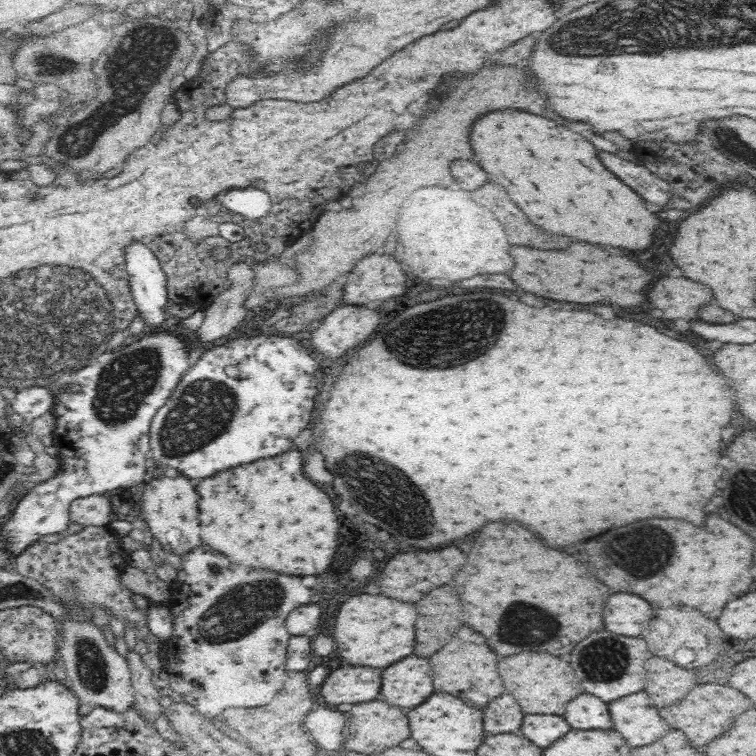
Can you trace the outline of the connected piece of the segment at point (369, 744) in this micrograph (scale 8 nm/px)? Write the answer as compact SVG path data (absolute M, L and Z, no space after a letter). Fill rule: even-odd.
M380 698L356 703L345 715L348 728L344 730L344 744L348 750L356 750L362 754L374 754L374 752L384 752L386 748L396 746L402 740L410 738L406 712L398 706L392 706L389 702L382 702Z

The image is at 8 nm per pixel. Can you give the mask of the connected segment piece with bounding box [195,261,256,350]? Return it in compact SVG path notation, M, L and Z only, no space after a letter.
M238 261L227 270L229 287L219 291L212 303L204 309L204 320L195 338L200 350L228 336L248 314L244 302L254 288L254 270L246 262Z

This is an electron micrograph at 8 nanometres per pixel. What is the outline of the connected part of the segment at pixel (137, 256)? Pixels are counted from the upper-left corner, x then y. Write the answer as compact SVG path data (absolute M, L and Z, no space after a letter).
M132 242L124 247L125 271L128 274L129 288L132 289L132 296L136 299L137 312L145 324L151 330L161 326L165 318L164 307L169 301L167 296L167 279L161 268L157 255L143 242Z

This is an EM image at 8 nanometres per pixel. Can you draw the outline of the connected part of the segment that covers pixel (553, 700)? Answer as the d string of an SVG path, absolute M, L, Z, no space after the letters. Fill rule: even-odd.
M516 654L502 658L498 662L500 678L508 690L520 704L524 714L564 714L566 704L582 692L580 680L574 670L566 662L566 686L564 686L564 660L550 654Z

